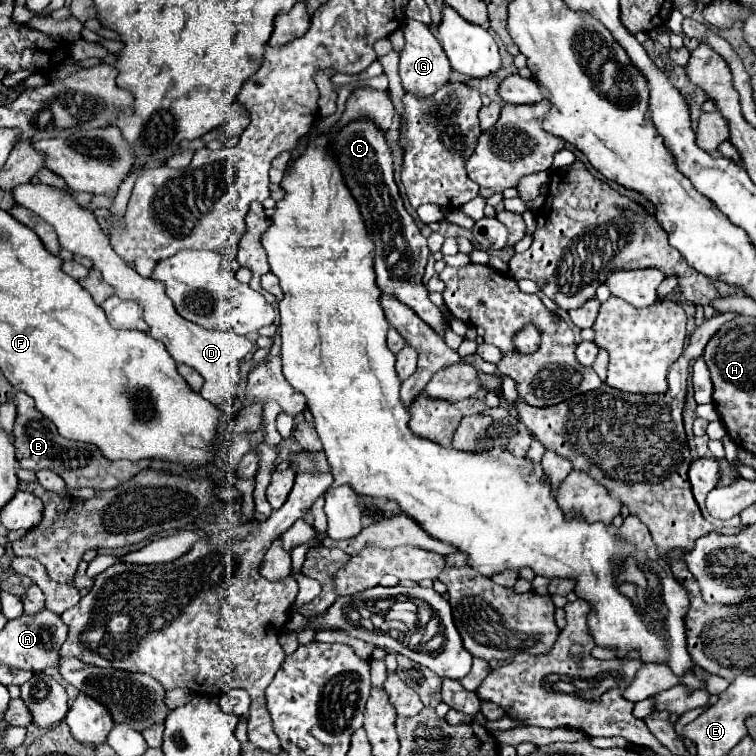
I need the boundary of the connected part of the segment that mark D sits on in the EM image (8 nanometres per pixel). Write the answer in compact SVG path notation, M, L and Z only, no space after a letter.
M26 183L22 187L16 187L14 189L14 201L18 205L24 205L26 209L34 211L36 215L40 215L44 221L48 221L54 229L56 229L56 235L58 235L58 243L60 243L60 249L66 249L70 253L78 253L78 255L84 255L88 259L94 261L94 269L98 269L104 277L106 283L110 283L114 289L116 289L116 295L120 299L130 299L130 301L136 301L138 305L142 305L144 309L144 321L148 323L150 327L150 335L158 341L162 341L166 345L166 351L170 353L170 357L176 361L176 363L184 363L192 369L196 369L202 377L204 377L204 387L200 389L202 397L214 405L222 405L226 401L232 399L232 395L236 393L238 389L238 381L240 381L240 361L248 355L248 351L252 349L252 343L246 339L246 337L240 337L240 335L234 335L234 333L228 333L228 331L212 331L212 329L204 329L204 327L198 327L186 319L182 319L176 311L174 311L174 305L170 303L162 283L154 283L154 279L148 279L148 277L142 277L138 275L130 265L124 263L124 259L120 259L116 255L116 251L112 249L108 237L102 233L96 217L92 211L76 205L68 191L54 191L54 187L42 187L42 185L34 185L34 183Z

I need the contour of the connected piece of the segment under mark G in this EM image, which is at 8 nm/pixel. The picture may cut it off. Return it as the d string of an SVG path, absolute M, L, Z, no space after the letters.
M404 19L402 29L406 37L406 47L400 53L402 87L404 91L410 91L412 95L432 95L434 91L438 91L438 87L448 83L448 75L452 71L446 59L446 53L442 51L438 39L428 33L428 27L424 27L424 23L418 23L414 19Z

